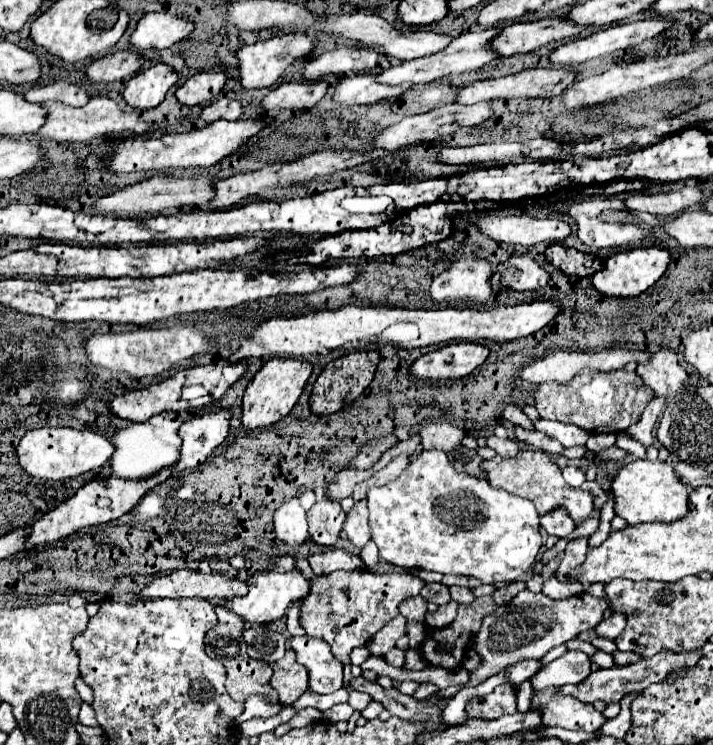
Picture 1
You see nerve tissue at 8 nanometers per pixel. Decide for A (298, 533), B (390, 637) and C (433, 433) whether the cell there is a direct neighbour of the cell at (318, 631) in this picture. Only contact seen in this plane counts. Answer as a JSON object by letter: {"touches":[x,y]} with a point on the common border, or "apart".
{"A":"apart","B":{"touches":[382,627]},"C":"apart"}

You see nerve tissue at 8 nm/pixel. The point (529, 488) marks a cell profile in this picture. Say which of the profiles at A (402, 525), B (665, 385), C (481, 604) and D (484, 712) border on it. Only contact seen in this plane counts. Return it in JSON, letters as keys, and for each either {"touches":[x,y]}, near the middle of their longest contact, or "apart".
{"A":{"touches":[512,494]},"B":"apart","C":"apart","D":"apart"}

